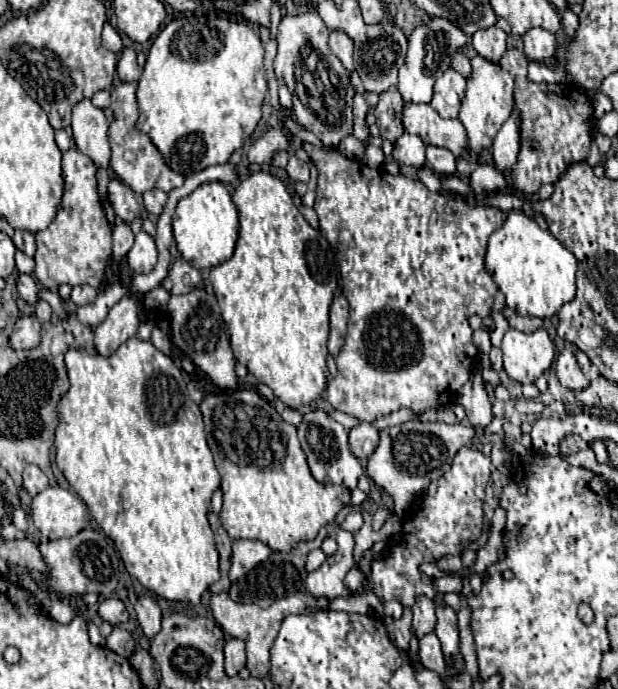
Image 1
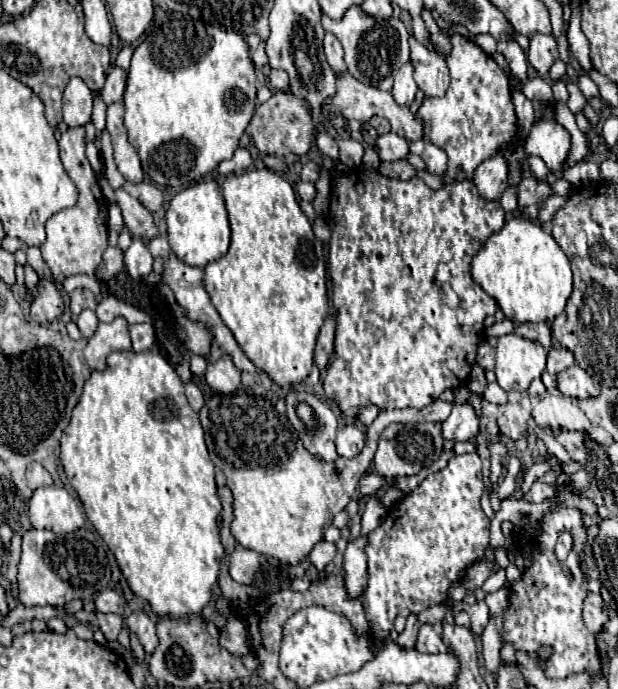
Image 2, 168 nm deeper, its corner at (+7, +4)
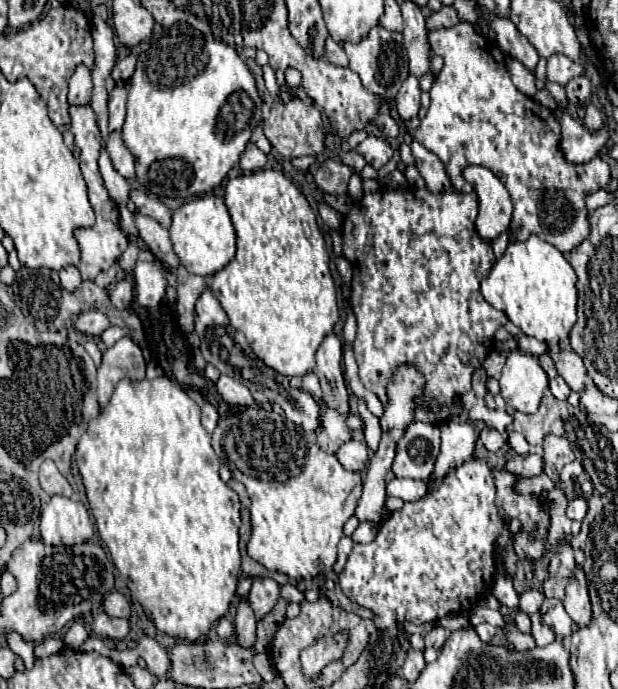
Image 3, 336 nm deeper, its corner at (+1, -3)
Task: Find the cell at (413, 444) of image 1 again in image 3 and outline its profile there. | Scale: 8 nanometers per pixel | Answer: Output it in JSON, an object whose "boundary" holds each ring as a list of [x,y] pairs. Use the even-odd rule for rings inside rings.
{"boundary":[[[412,422],[402,438],[396,444],[396,458],[392,462],[392,472],[398,478],[412,478],[412,480],[426,480],[434,472],[434,462],[440,454],[440,430],[436,424]]]}

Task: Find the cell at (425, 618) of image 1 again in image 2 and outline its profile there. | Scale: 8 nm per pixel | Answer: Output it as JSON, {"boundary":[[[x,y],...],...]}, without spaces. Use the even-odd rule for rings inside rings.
{"boundary":[[[410,615],[406,621],[408,621],[408,623],[406,623],[406,629],[398,635],[396,643],[398,643],[400,647],[404,647],[404,649],[414,649],[416,635],[418,635],[418,629],[420,629],[420,623],[418,623],[416,615]]]}

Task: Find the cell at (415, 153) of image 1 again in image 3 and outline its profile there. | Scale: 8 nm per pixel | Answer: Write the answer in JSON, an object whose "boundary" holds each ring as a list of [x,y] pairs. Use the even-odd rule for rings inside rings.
{"boundary":[[[368,136],[356,150],[358,150],[358,152],[366,158],[366,162],[368,162],[372,168],[376,168],[376,170],[380,170],[380,168],[394,156],[394,150],[392,150],[382,138],[378,138],[378,136]]]}

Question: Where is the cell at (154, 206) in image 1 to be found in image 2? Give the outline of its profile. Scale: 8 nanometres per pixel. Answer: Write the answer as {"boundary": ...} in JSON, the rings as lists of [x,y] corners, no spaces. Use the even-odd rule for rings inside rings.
{"boundary":[[[124,183],[124,189],[136,197],[148,211],[152,213],[158,213],[162,209],[162,191],[154,185],[154,183]]]}

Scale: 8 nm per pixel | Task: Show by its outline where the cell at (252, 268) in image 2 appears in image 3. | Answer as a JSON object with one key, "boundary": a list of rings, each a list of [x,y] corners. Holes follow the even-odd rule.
{"boundary":[[[258,170],[230,178],[224,202],[236,228],[236,256],[210,278],[210,292],[222,304],[230,324],[246,336],[250,348],[266,366],[288,378],[314,372],[314,354],[324,336],[332,334],[334,324],[340,320],[334,278],[330,274],[330,254],[318,230],[316,214],[304,194],[276,170]]]}

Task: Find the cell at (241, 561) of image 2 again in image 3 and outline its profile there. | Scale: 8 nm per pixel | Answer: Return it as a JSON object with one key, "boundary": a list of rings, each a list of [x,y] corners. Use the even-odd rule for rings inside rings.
{"boundary":[[[262,576],[254,578],[250,588],[250,606],[256,618],[266,616],[274,608],[278,596],[280,596],[280,586],[272,578],[262,578]]]}

